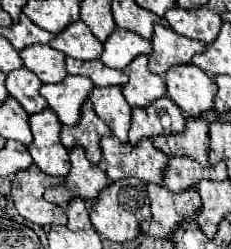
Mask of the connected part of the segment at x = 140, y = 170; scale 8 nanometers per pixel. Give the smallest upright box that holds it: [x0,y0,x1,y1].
[101,134,167,186]

